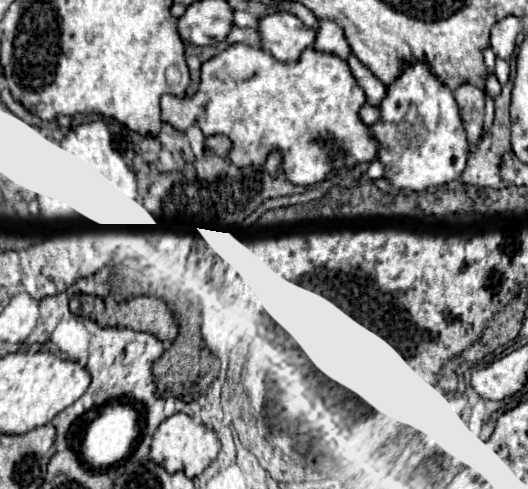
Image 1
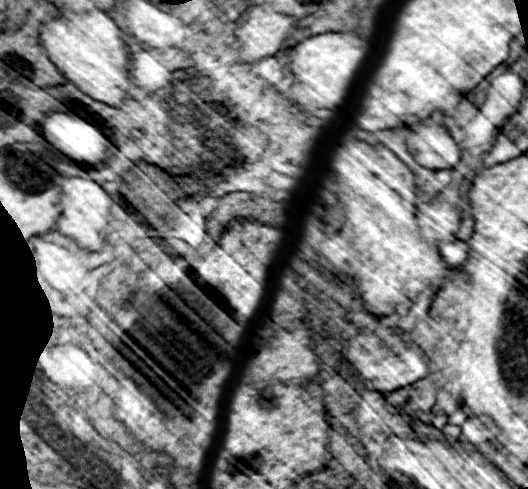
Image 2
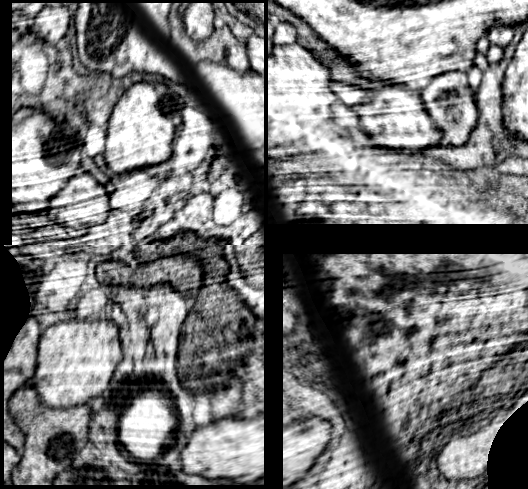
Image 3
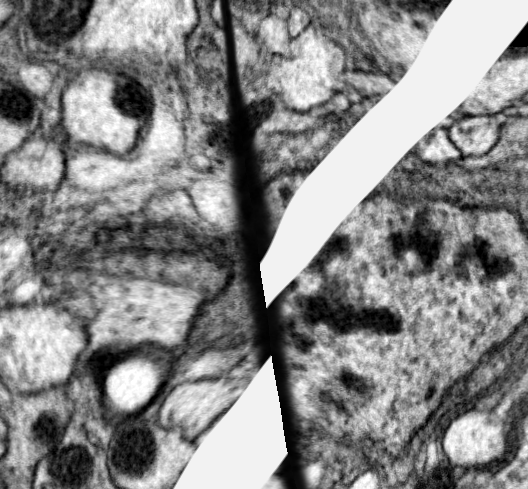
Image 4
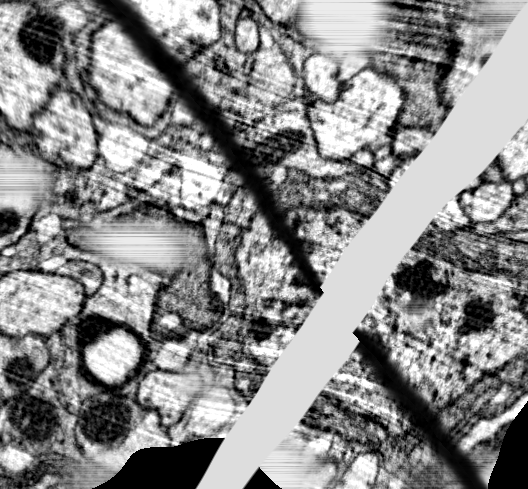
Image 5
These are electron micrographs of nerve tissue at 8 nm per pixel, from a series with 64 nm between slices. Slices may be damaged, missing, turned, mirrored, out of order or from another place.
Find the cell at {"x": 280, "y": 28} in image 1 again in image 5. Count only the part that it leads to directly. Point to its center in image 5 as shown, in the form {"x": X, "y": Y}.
{"x": 319, "y": 73}

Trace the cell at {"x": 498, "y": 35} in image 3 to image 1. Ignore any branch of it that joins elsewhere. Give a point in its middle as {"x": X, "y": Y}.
{"x": 504, "y": 35}

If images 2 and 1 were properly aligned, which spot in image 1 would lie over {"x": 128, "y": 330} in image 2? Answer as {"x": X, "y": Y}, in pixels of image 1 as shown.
{"x": 297, "y": 437}

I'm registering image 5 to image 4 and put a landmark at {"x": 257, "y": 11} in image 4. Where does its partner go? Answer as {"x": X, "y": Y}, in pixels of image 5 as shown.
{"x": 299, "y": 46}

